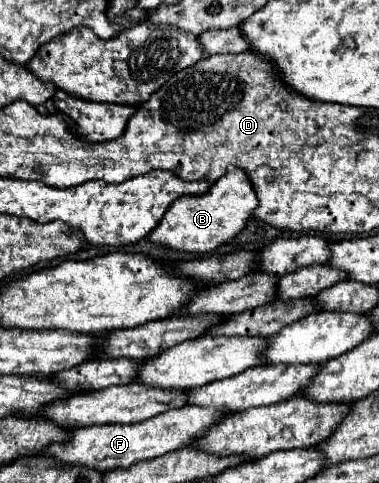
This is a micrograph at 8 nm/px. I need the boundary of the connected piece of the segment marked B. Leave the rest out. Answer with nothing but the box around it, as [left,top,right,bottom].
[148,166,258,254]

